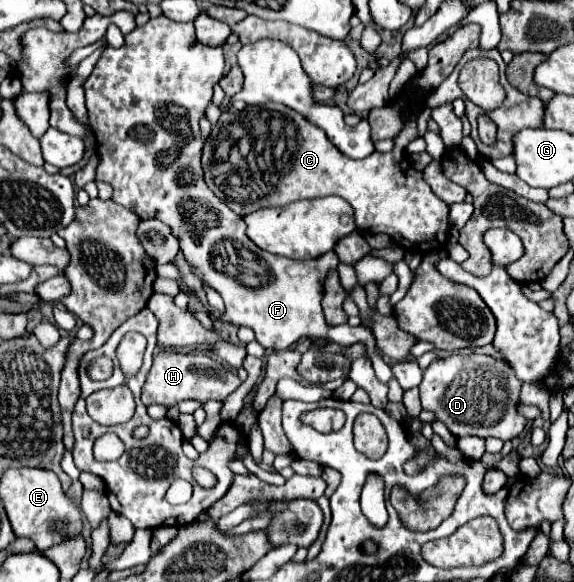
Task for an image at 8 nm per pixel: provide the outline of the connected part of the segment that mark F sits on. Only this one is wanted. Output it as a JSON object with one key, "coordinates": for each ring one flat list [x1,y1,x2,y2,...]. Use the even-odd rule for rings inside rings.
{"coordinates":[[164,16,150,18,142,28,126,34,126,42,118,50,106,48,92,74,82,84,88,122,96,132,100,154,96,180,110,182,114,188,112,198,118,204,122,202,122,206,138,214,142,220,158,218,174,230,174,234,180,238,180,250,184,252,188,264,196,270,202,270,202,280,206,280,206,284,222,296,226,306,224,322,250,326,256,334,256,340,266,350,286,350,300,338,326,338,328,342,340,342,342,346,362,342,368,346,368,358,372,360,377,378,382,382,390,382,392,370,376,352,376,338,367,327,362,324,356,327,349,324,328,326,324,320,320,300,324,292,324,278,338,266,336,252,326,252,314,260,290,260,256,248,254,242,246,236,244,220,228,206,224,206,224,202,220,202,206,186,200,162,202,154,198,152,198,148,204,148,204,140,200,136,200,118,206,114,206,108,212,100,212,88,222,78,222,74,222,48,212,48,198,42,194,24,172,22],[178,148,186,148,186,154,180,154]]}

